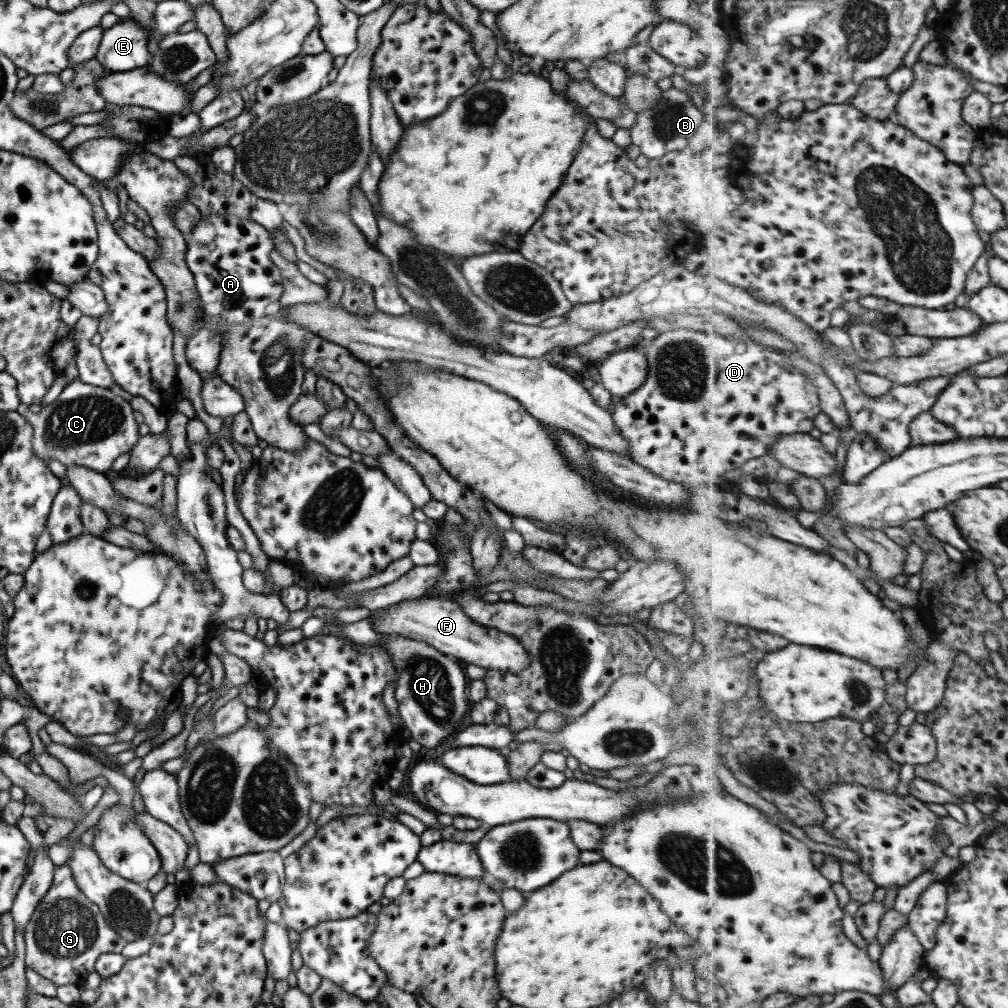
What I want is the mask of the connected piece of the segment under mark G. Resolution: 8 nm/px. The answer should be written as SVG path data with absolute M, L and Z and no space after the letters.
M60 865L54 871L52 884L44 898L40 900L33 912L30 924L26 926L24 939L26 942L26 967L32 968L40 976L51 980L56 987L68 984L84 986L89 974L95 972L95 965L98 958L105 953L122 953L123 948L128 944L120 934L116 933L112 926L104 920L104 915L87 896L78 888L69 865Z

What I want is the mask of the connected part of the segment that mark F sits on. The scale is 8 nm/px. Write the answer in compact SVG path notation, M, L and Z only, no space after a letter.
M423 596L411 599L378 610L369 618L373 629L381 635L399 633L412 640L422 640L463 664L475 664L490 671L503 672L522 672L529 665L528 651L516 637L474 622L459 604L446 598Z

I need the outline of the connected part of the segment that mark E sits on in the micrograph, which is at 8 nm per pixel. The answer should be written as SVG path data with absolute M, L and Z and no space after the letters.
M132 19L116 23L104 30L95 56L97 61L112 72L126 72L149 64L149 36L143 24Z

